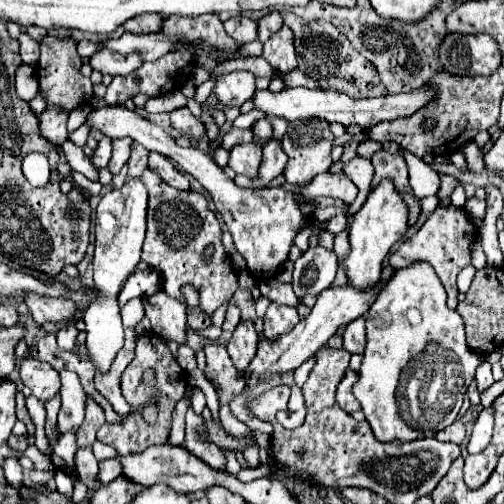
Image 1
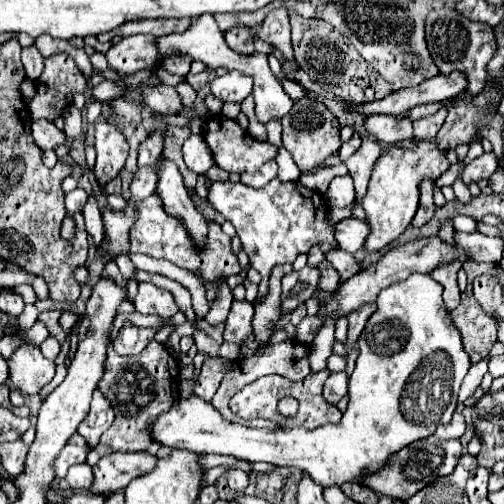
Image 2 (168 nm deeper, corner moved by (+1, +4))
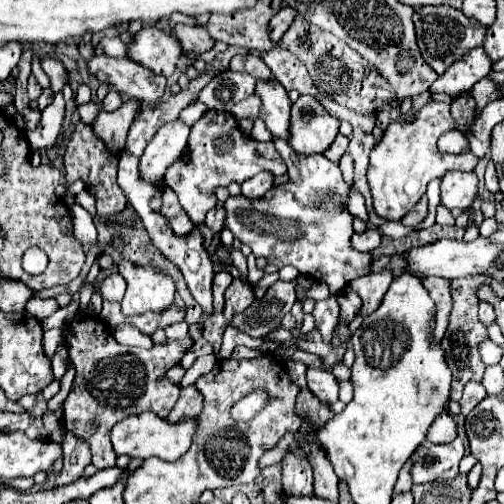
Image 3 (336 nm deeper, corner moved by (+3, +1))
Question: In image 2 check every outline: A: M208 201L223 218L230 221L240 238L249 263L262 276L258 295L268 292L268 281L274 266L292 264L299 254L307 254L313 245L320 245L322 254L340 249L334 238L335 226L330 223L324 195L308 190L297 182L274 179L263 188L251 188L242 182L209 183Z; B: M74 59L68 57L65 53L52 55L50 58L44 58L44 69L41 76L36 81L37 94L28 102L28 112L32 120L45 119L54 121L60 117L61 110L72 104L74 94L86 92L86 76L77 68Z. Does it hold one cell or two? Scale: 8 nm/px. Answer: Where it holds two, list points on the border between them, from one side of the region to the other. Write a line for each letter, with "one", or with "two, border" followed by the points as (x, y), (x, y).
A: one
B: one

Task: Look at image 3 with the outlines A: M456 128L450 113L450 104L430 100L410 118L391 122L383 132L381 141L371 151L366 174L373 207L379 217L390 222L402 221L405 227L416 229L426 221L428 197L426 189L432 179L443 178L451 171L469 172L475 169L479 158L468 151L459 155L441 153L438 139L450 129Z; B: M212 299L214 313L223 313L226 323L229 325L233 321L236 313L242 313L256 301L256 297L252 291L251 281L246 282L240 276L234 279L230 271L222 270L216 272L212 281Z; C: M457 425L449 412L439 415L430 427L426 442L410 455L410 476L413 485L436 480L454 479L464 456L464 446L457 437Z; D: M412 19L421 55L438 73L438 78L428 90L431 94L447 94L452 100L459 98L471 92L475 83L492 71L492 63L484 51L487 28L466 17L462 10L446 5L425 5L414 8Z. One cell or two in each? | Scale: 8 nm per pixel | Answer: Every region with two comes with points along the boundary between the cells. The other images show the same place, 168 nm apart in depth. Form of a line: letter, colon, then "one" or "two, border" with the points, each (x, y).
A: two, border (425, 193), (414, 207), (402, 220)
B: two, border (233, 278), (224, 291), (222, 311)
C: two, border (456, 437), (450, 442), (440, 444), (430, 441), (426, 442)
D: two, border (483, 46), (477, 46), (472, 49), (438, 76)

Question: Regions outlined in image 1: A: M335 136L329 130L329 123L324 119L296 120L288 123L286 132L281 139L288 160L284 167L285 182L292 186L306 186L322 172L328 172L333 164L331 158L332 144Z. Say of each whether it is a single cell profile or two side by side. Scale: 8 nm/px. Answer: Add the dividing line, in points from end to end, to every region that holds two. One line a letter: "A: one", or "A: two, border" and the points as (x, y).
A: one

